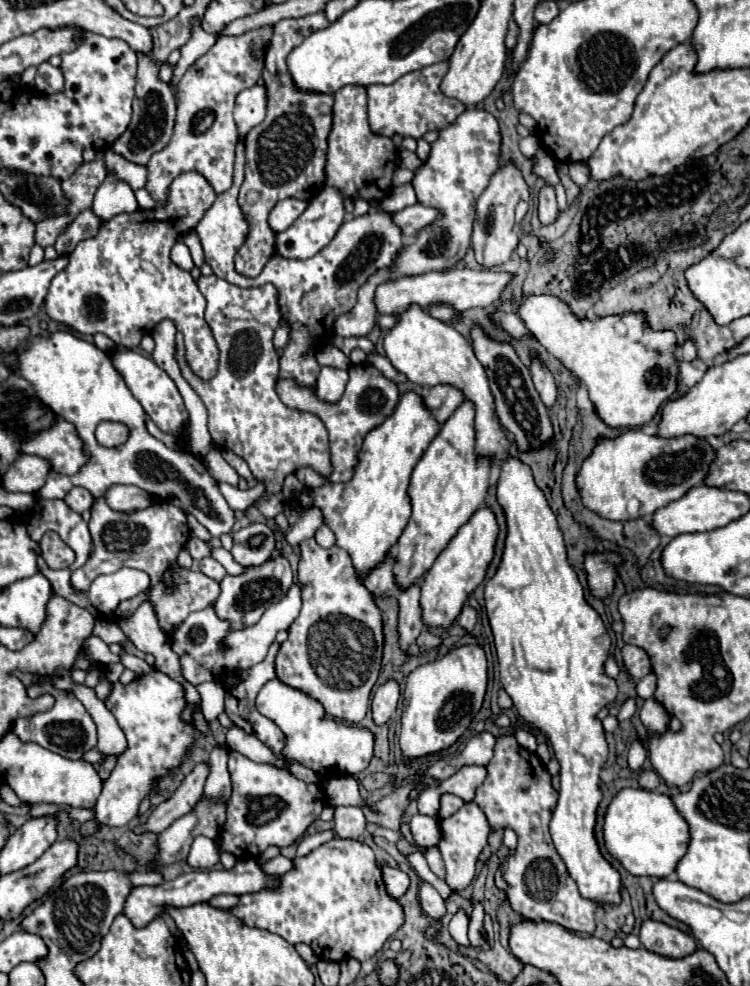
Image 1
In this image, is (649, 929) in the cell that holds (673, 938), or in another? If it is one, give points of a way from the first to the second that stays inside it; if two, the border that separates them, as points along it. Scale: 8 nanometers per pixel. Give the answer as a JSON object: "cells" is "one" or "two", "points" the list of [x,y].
{"cells":"one","points":[[660,934]]}

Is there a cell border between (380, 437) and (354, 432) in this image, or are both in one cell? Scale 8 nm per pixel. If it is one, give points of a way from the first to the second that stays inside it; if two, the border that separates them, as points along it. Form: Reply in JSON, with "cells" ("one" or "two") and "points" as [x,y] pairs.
{"cells":"two","points":[[358,453],[368,432],[371,432],[374,428],[379,428],[384,423],[384,420],[387,419]]}

